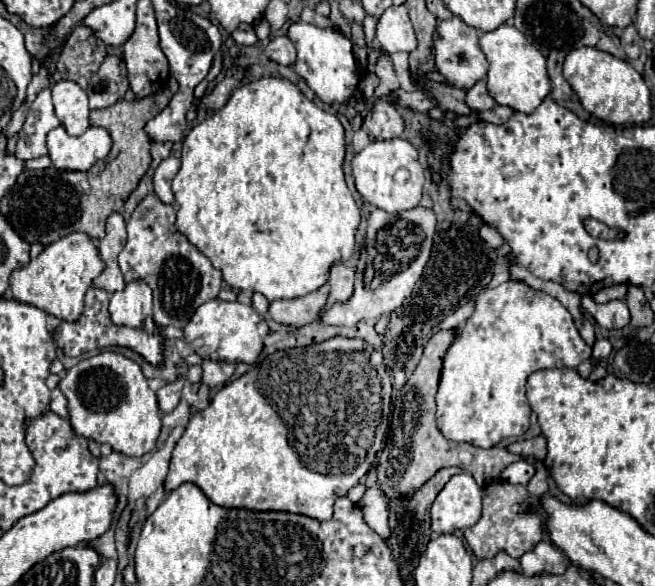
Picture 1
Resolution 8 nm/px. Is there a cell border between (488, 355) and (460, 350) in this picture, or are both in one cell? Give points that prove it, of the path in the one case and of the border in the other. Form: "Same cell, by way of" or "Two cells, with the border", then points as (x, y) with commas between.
Same cell, by way of (474, 350)

